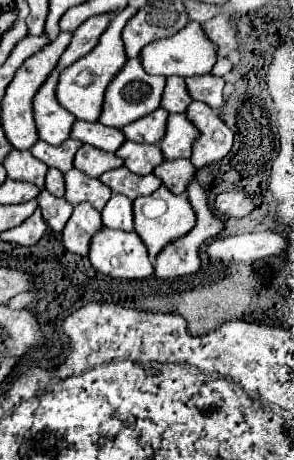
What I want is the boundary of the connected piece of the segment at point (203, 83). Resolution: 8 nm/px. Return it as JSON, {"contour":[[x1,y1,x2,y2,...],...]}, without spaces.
{"contour":[[203,74,197,78,185,78,185,84,187,84,187,92,193,100,205,102,213,110,217,110,225,104,225,98,223,98,225,82,223,82,223,78,217,78,213,74]]}

